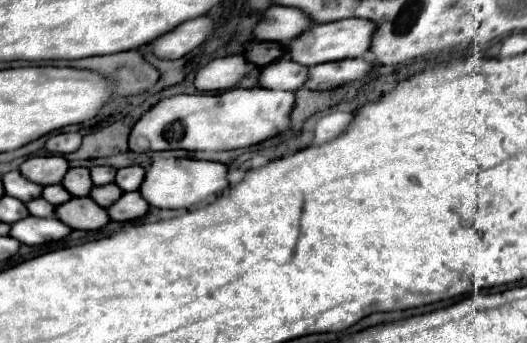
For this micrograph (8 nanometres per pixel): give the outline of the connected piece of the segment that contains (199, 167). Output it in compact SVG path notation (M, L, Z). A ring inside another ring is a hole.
M153 159L151 167L145 173L145 179L139 187L141 197L159 209L189 209L197 203L203 203L215 195L221 195L229 187L227 167L223 163L199 161L199 159Z

